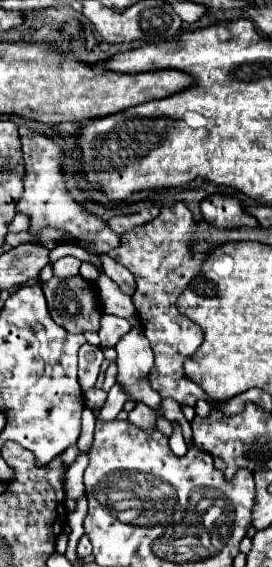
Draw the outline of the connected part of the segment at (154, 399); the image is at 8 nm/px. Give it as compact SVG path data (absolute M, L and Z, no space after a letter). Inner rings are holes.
M141 327L131 329L117 345L117 383L137 403L145 403L151 409L159 409L161 397L155 393L147 381L153 369L153 351Z

